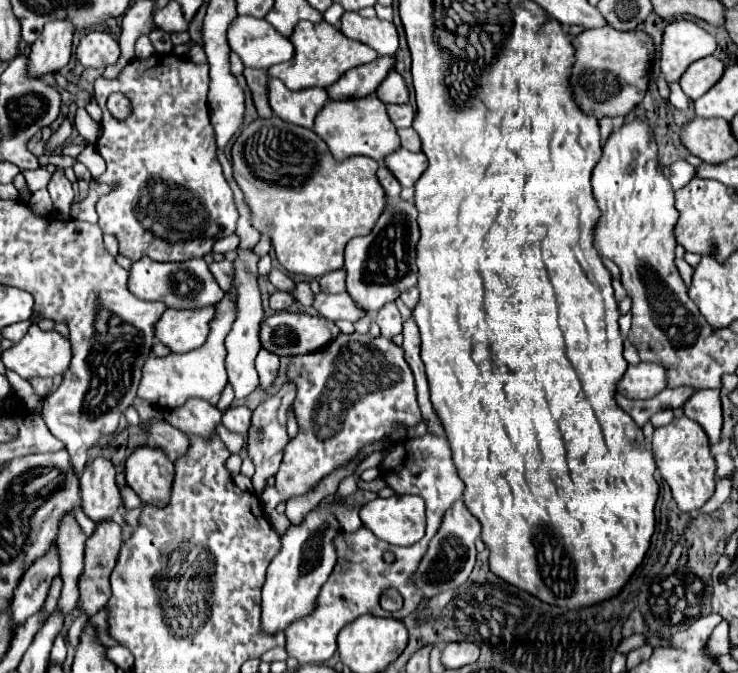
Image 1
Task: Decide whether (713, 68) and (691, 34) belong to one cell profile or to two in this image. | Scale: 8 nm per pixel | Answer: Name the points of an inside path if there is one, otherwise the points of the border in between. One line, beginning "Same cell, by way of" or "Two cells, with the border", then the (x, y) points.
Two cells, with the border (680, 82), (682, 75), (684, 75), (690, 65), (704, 57), (715, 54)

